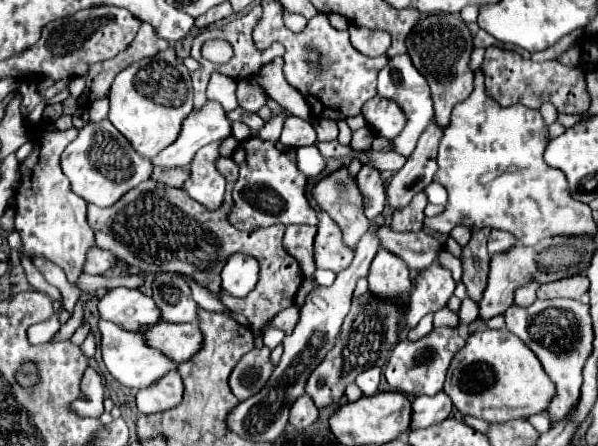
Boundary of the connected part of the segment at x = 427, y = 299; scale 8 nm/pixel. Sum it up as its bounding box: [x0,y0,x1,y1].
[407,261,455,327]

